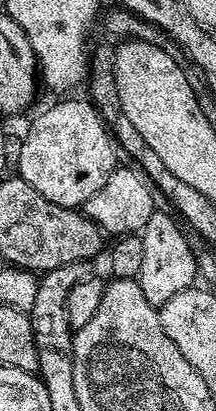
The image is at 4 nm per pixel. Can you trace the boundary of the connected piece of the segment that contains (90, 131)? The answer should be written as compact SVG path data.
M62 97L42 111L30 123L26 136L20 139L20 157L16 164L17 174L36 193L48 197L56 205L81 208L108 181L114 172L116 143L111 128L102 115L86 99Z

